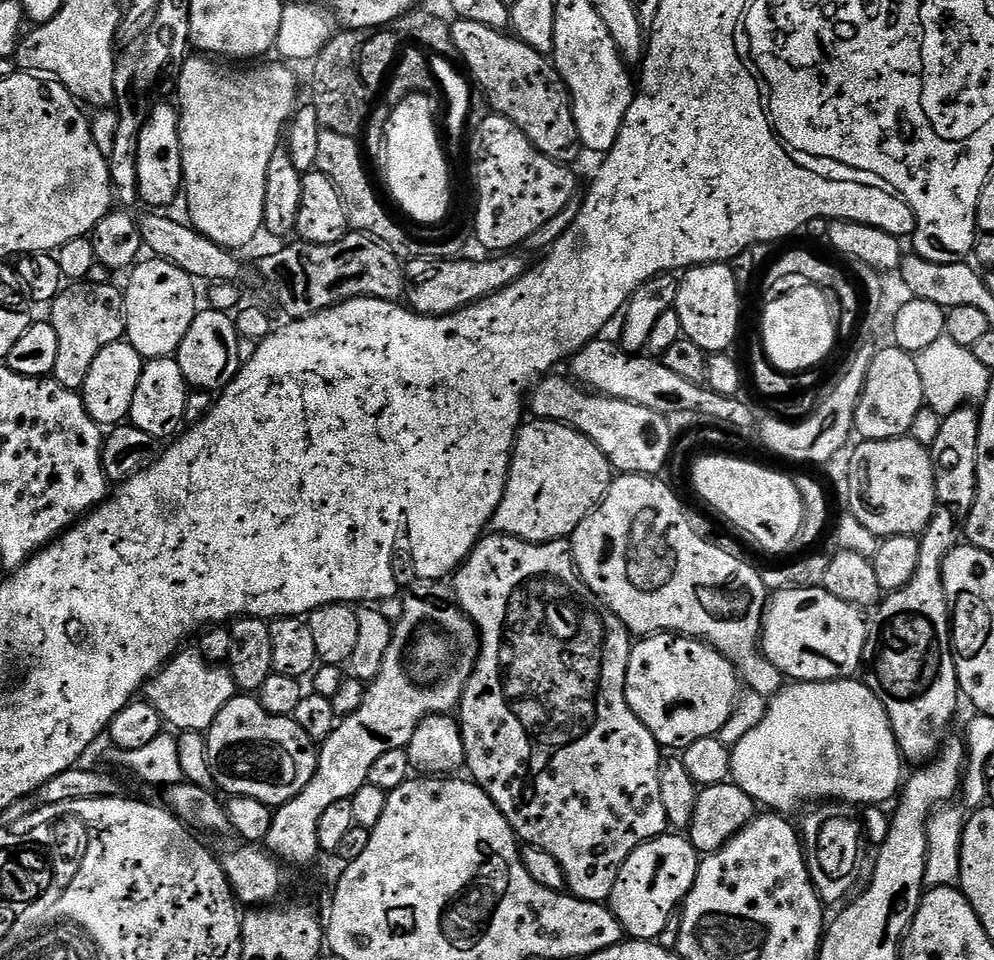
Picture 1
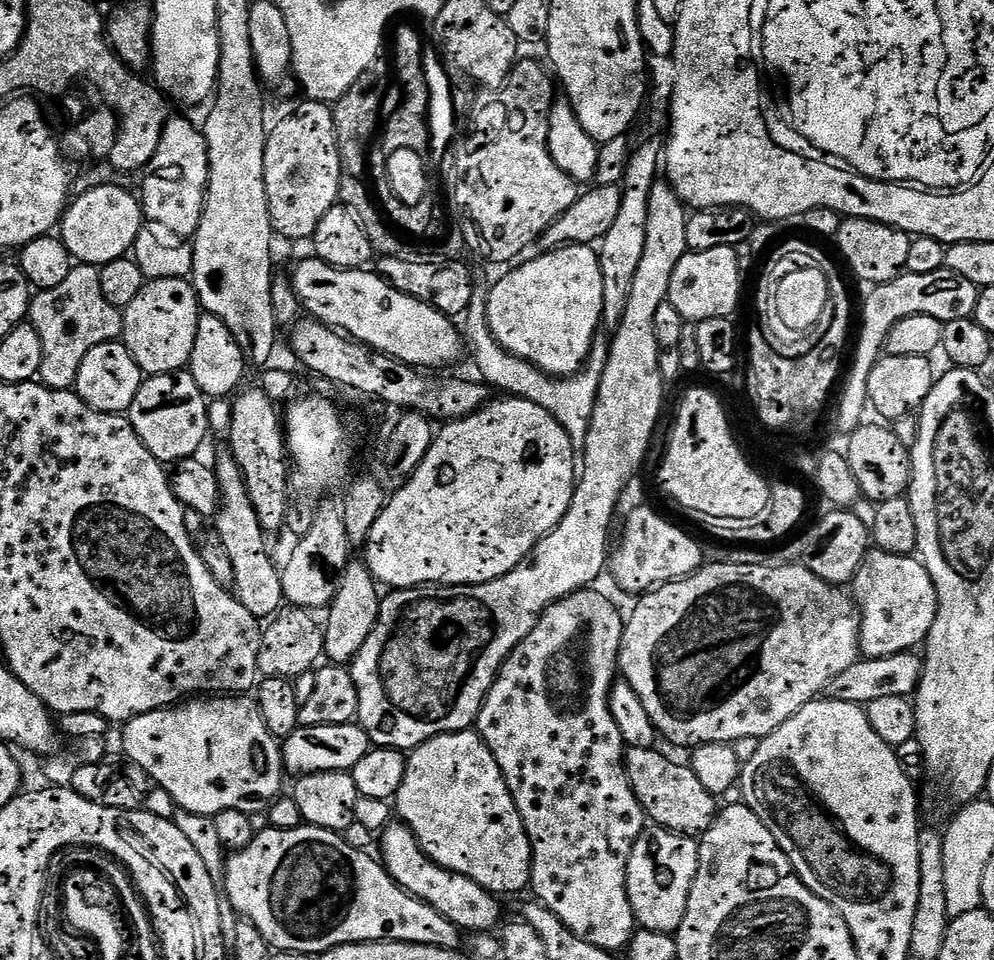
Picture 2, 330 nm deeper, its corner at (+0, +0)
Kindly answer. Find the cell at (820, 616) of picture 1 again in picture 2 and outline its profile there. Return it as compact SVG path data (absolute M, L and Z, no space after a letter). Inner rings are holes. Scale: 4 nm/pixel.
M870 550L862 566L858 566L856 576L850 585L850 592L860 614L860 651L867 659L893 656L898 652L912 652L919 649L928 639L930 626L934 626L934 618L938 610L938 598L930 574L915 555L899 556Z

